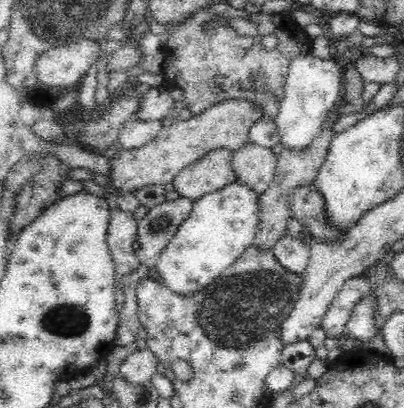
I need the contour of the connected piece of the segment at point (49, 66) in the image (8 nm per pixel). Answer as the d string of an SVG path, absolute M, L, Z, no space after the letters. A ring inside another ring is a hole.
M94 39L50 48L34 62L38 82L51 88L80 86L92 64L98 60L103 47Z

